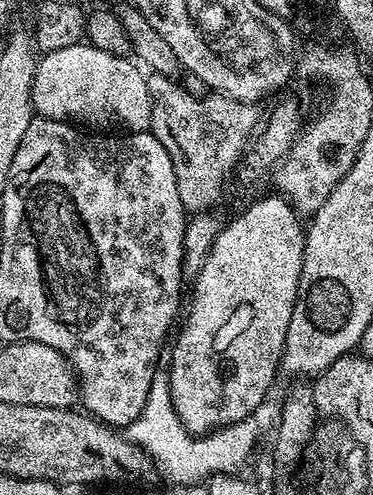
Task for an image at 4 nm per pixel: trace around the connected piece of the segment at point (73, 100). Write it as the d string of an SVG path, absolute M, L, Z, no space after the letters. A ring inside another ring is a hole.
M85 42L45 52L38 60L38 68L32 81L30 100L34 102L35 112L43 119L55 119L61 123L71 122L75 125L85 125L90 129L113 129L118 133L150 131L150 94L146 84L147 76L141 75L129 63L130 61L121 55L104 53Z

